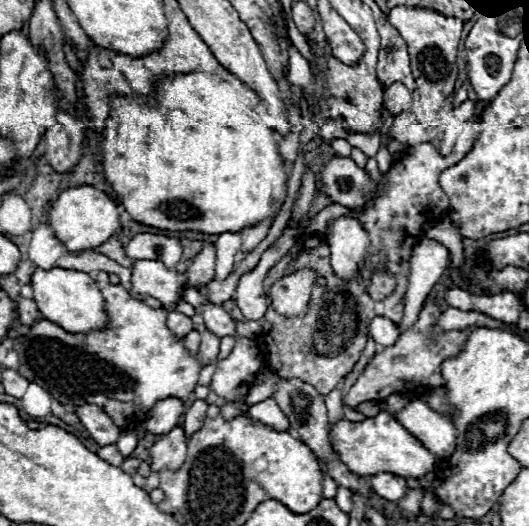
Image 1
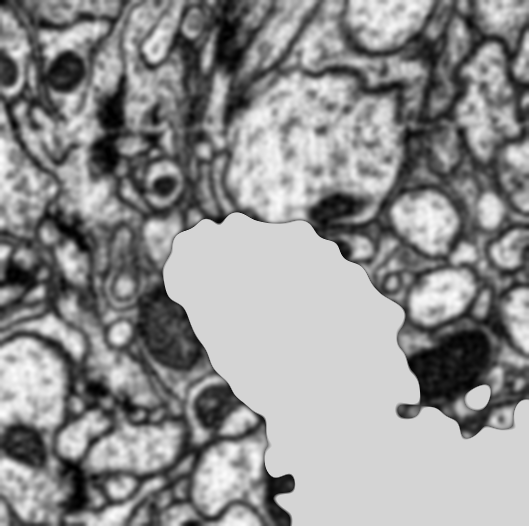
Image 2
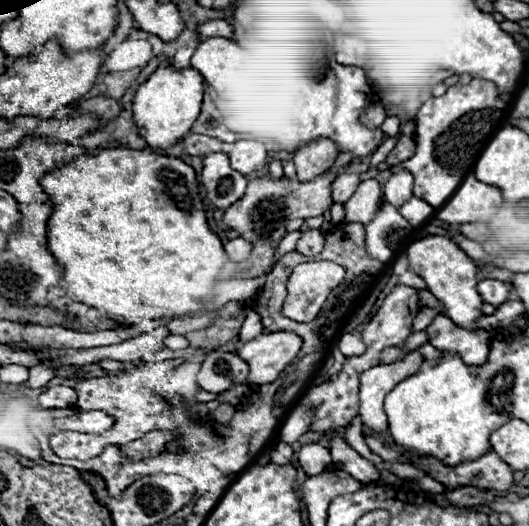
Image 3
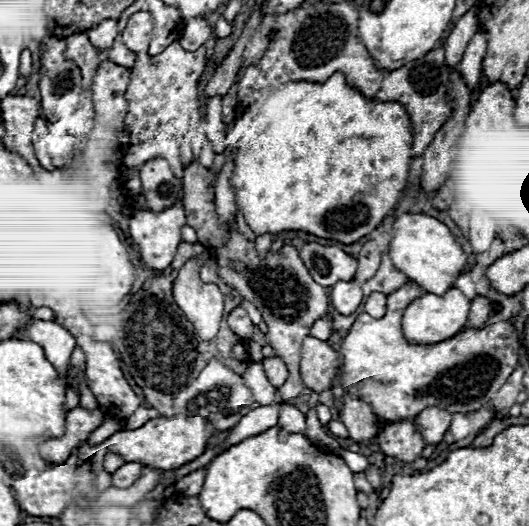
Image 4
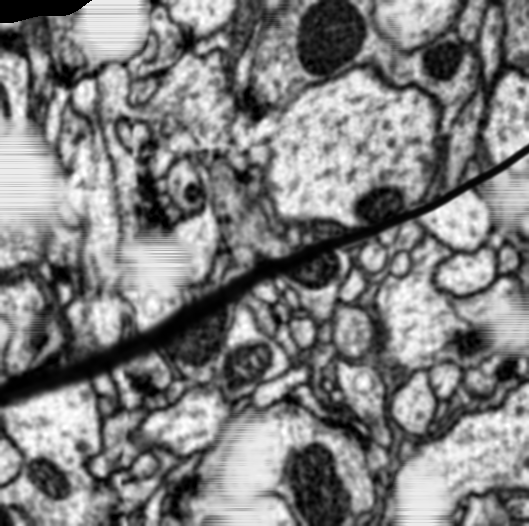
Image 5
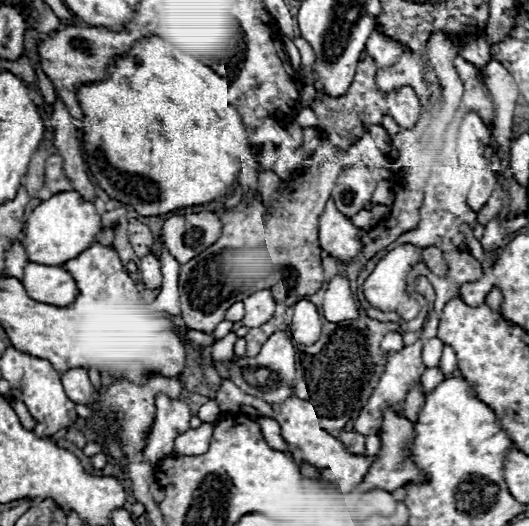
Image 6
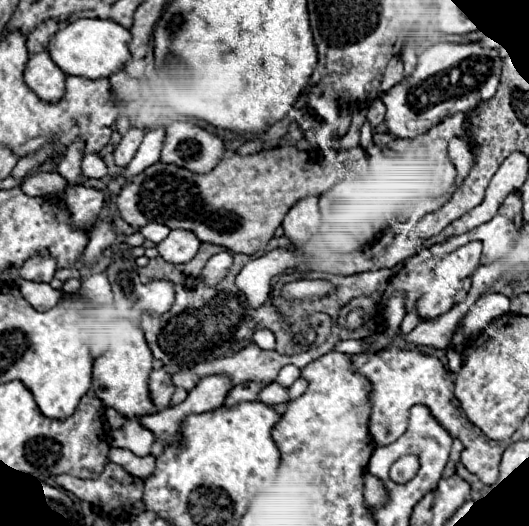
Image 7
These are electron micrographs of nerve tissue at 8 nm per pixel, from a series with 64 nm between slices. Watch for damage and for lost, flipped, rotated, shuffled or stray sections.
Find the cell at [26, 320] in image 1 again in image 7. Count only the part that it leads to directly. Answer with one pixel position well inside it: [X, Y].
[37, 40]

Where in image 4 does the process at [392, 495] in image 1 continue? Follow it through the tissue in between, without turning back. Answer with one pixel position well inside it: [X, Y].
[131, 472]

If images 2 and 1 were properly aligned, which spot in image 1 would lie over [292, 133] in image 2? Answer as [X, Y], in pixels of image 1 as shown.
[210, 130]

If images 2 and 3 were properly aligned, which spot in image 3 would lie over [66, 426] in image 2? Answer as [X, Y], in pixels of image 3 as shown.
[460, 361]

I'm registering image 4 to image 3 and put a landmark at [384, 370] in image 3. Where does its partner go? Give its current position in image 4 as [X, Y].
[66, 356]

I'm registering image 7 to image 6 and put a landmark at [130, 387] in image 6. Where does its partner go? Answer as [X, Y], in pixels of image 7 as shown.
[32, 212]

